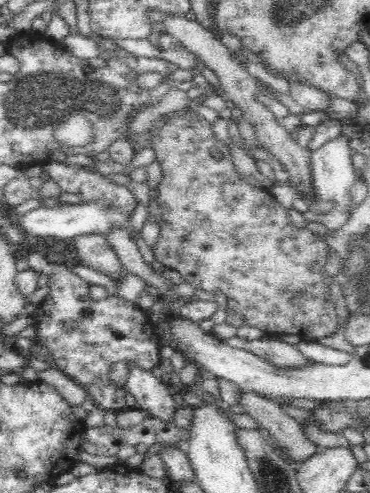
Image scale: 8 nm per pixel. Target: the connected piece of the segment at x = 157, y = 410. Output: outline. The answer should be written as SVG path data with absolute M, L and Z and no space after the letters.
M133 365L133 373L127 383L127 392L135 398L135 409L143 411L147 418L153 417L164 423L174 421L180 405L177 395L157 379L151 372L145 373Z

